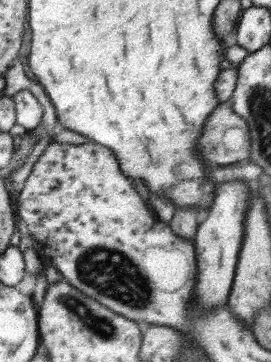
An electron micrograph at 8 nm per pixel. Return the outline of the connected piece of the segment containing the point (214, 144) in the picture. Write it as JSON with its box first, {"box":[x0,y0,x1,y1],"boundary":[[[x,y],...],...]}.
{"box":[197,102,253,165],"boundary":[[[223,102],[217,107],[216,111],[211,113],[211,117],[205,123],[205,131],[203,131],[201,139],[199,139],[197,150],[201,152],[201,156],[210,165],[225,165],[233,164],[236,161],[241,161],[241,159],[251,160],[252,147],[253,144],[251,143],[251,134],[247,120],[234,110],[233,105]]]}

